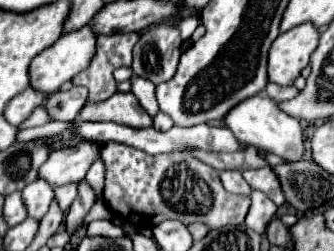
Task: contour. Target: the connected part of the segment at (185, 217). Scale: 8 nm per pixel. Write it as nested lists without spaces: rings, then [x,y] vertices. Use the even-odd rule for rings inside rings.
[[[106,143],[102,145],[102,161],[106,167],[106,183],[104,183],[104,203],[112,211],[114,217],[128,221],[136,227],[156,227],[164,219],[176,219],[184,225],[188,223],[206,223],[210,229],[218,229],[224,225],[240,225],[250,207],[250,197],[230,195],[222,183],[220,173],[214,167],[202,163],[190,153],[168,153],[168,155],[148,155],[124,143]]]

